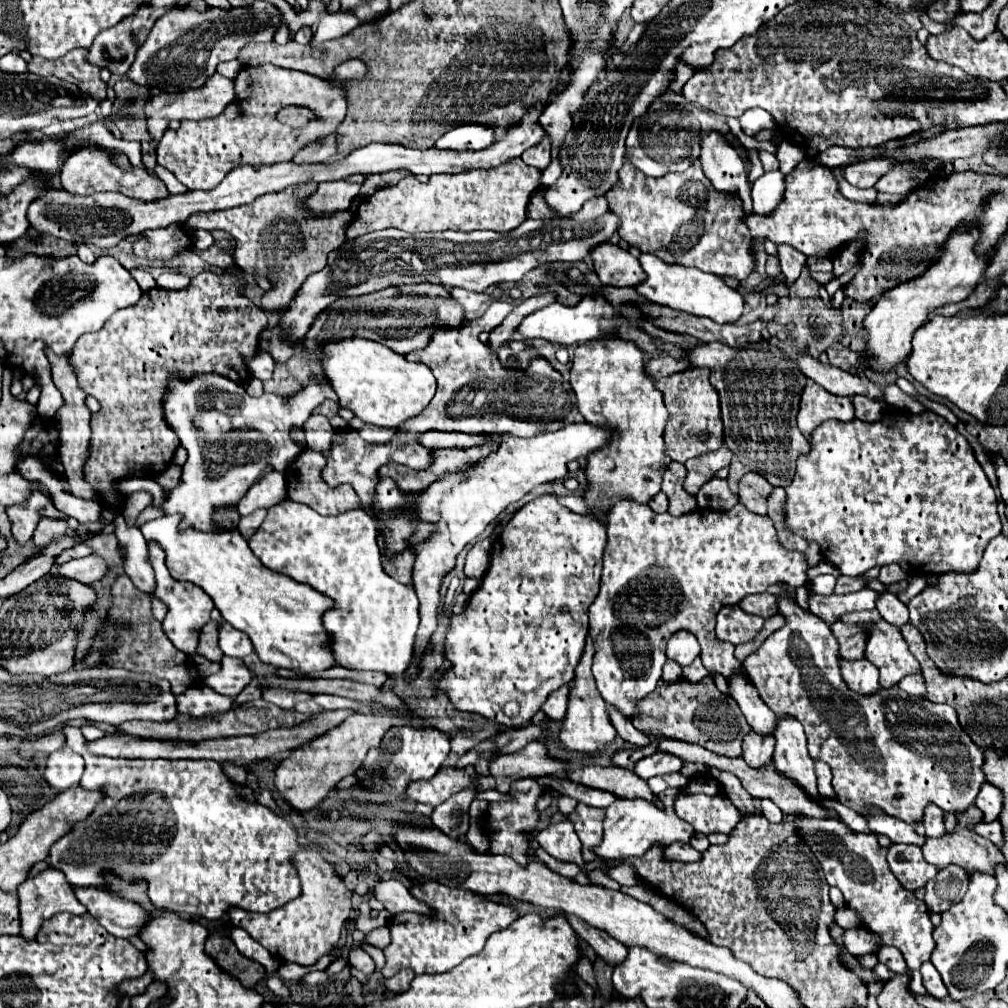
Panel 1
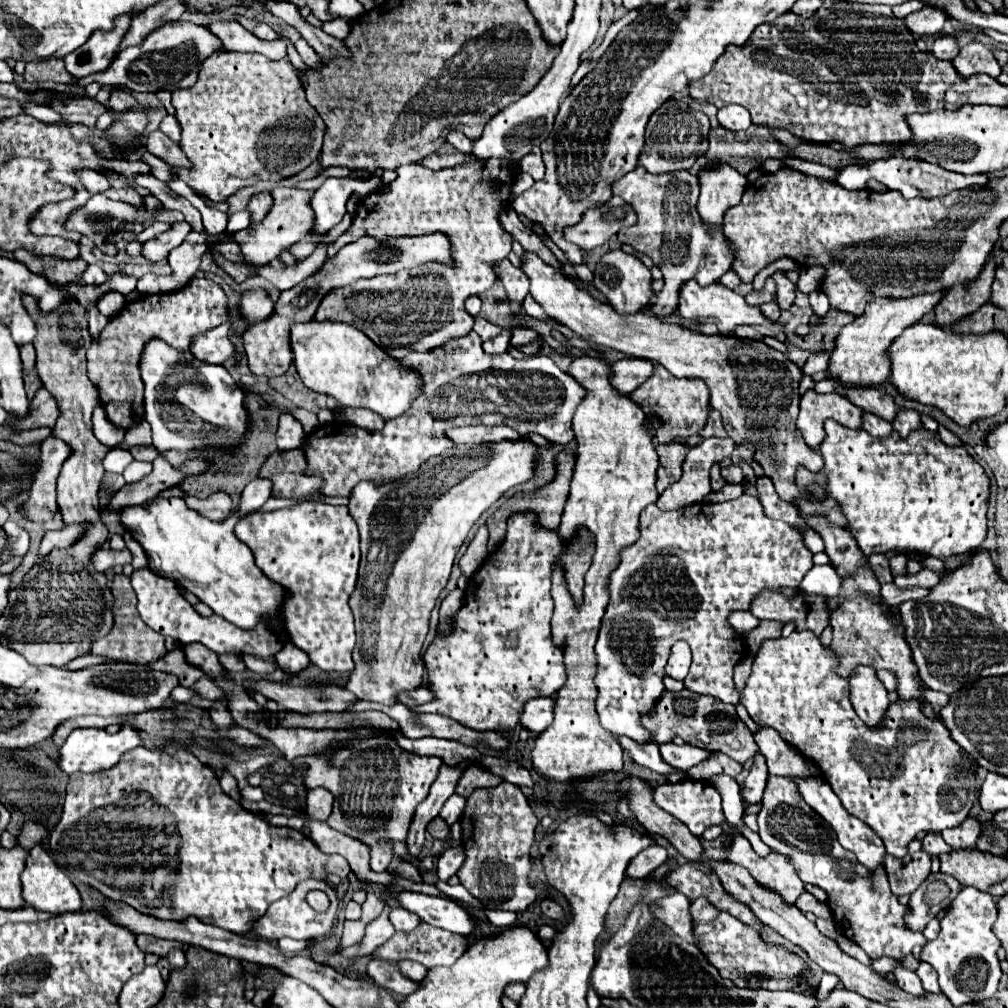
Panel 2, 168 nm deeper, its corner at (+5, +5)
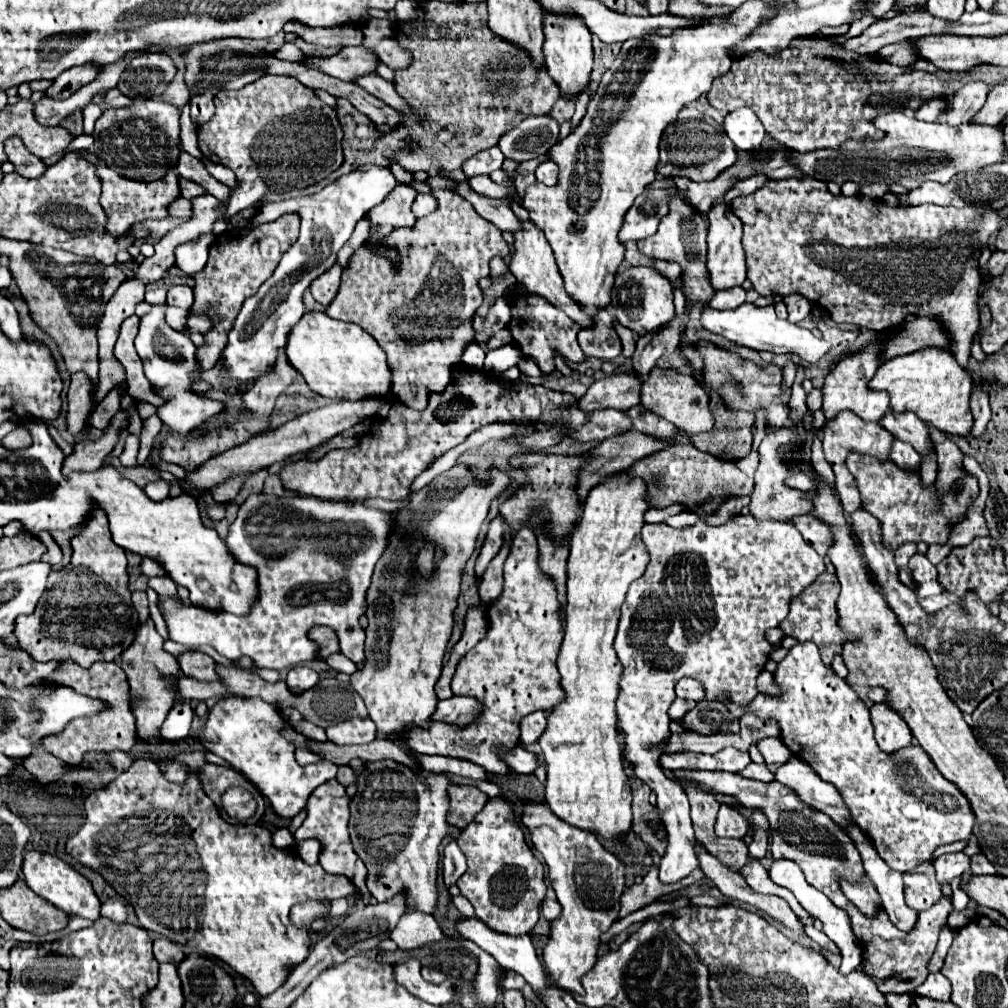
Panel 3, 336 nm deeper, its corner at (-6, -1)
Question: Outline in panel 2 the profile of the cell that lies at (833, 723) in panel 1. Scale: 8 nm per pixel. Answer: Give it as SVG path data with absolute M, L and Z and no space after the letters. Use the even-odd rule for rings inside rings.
M801 630L801 632L793 632L789 638L775 638L775 640L763 640L759 652L755 654L755 662L753 662L753 672L747 680L747 686L745 686L745 692L741 694L741 702L743 706L747 708L749 716L757 722L757 724L769 724L771 728L775 728L783 740L787 740L789 744L797 746L799 752L813 760L819 770L823 772L823 778L831 784L833 792L839 796L841 804L845 806L845 810L853 816L857 816L859 820L863 820L867 826L871 826L885 842L885 850L893 856L905 856L907 854L907 844L917 836L917 832L921 830L935 830L935 832L941 832L945 828L951 828L951 826L957 826L961 824L967 816L969 816L969 810L971 806L977 802L977 786L979 786L979 778L977 778L977 762L951 738L951 732L949 728L943 724L943 720L939 718L929 718L925 712L923 712L923 706L917 702L917 700L901 700L897 698L895 702L891 702L891 720L885 720L881 724L881 730L877 728L869 728L863 720L859 720L859 716L855 714L851 702L849 702L849 684L843 676L839 676L835 670L839 668L839 658L837 654L823 646L821 644L821 638L817 634L813 634L811 630Z

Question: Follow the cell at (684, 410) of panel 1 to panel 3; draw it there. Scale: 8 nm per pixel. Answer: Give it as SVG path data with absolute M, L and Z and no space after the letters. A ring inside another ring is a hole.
M654 366L648 374L648 378L642 382L640 390L640 404L654 414L666 418L672 422L676 428L686 430L688 434L698 434L698 432L708 432L714 426L714 418L710 412L710 398L704 386L690 374L682 374L678 370L662 370Z

